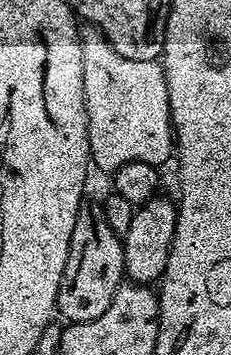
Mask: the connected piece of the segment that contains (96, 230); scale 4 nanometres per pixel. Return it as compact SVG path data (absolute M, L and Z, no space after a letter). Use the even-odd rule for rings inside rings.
M82 207L75 219L75 231L71 231L71 247L67 251L67 267L63 267L63 279L59 283L59 295L57 296L56 312L61 313L66 322L86 321L87 319L99 319L107 307L111 307L111 299L115 299L115 291L126 280L125 276L125 252L121 246L122 238L115 232L105 219L104 212L100 208L89 209Z

